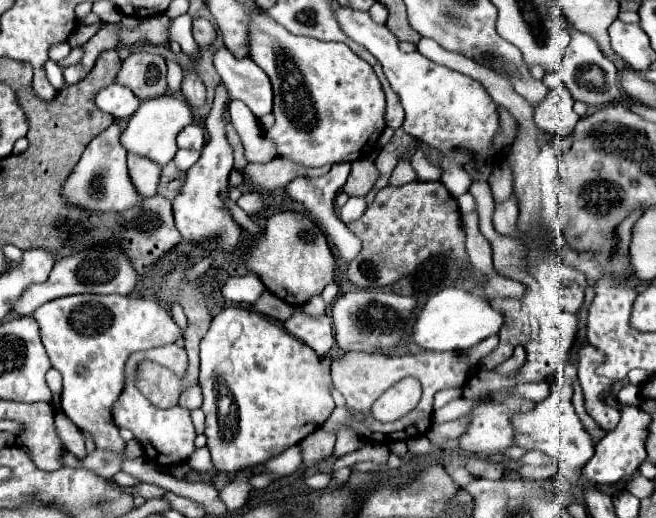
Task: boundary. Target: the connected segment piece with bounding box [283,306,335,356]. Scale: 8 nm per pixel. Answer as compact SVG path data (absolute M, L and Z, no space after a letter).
M295 306L295 312L291 314L291 318L283 322L283 326L289 334L293 334L295 338L311 346L319 356L325 356L335 342L331 318L327 314L315 318L315 316L305 314L301 306Z

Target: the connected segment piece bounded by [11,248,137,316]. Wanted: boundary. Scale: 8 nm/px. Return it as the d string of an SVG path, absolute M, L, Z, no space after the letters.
M93 248L89 252L81 252L77 256L69 256L65 260L59 260L43 284L31 284L25 288L25 292L19 296L19 300L13 304L11 312L17 316L31 316L41 304L63 298L69 294L123 294L129 296L137 286L137 272L133 272L133 266L129 264L129 258L119 248Z

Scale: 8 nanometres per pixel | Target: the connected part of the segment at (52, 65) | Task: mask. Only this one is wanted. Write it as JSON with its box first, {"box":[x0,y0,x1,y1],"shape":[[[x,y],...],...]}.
{"box":[44,60,66,91],"shape":[[[48,60],[44,68],[46,71],[47,78],[51,82],[52,86],[57,91],[63,89],[66,83],[63,77],[62,68],[52,60]]]}

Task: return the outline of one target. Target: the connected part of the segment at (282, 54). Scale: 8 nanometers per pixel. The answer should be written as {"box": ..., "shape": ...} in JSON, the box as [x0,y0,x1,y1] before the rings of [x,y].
{"box":[249,10,385,168],"shape":[[[253,10],[249,20],[249,56],[267,72],[273,84],[275,124],[265,136],[275,144],[279,158],[289,158],[305,168],[317,168],[335,162],[355,162],[377,148],[377,140],[385,128],[385,94],[373,68],[345,44],[295,36],[267,14]]]}

